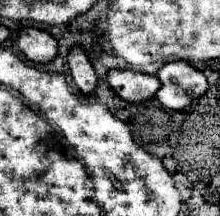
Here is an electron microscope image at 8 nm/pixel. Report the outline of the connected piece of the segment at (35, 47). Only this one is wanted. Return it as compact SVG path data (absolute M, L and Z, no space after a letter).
M22 28L18 36L18 48L32 62L52 62L58 54L58 42L52 34L38 28Z

